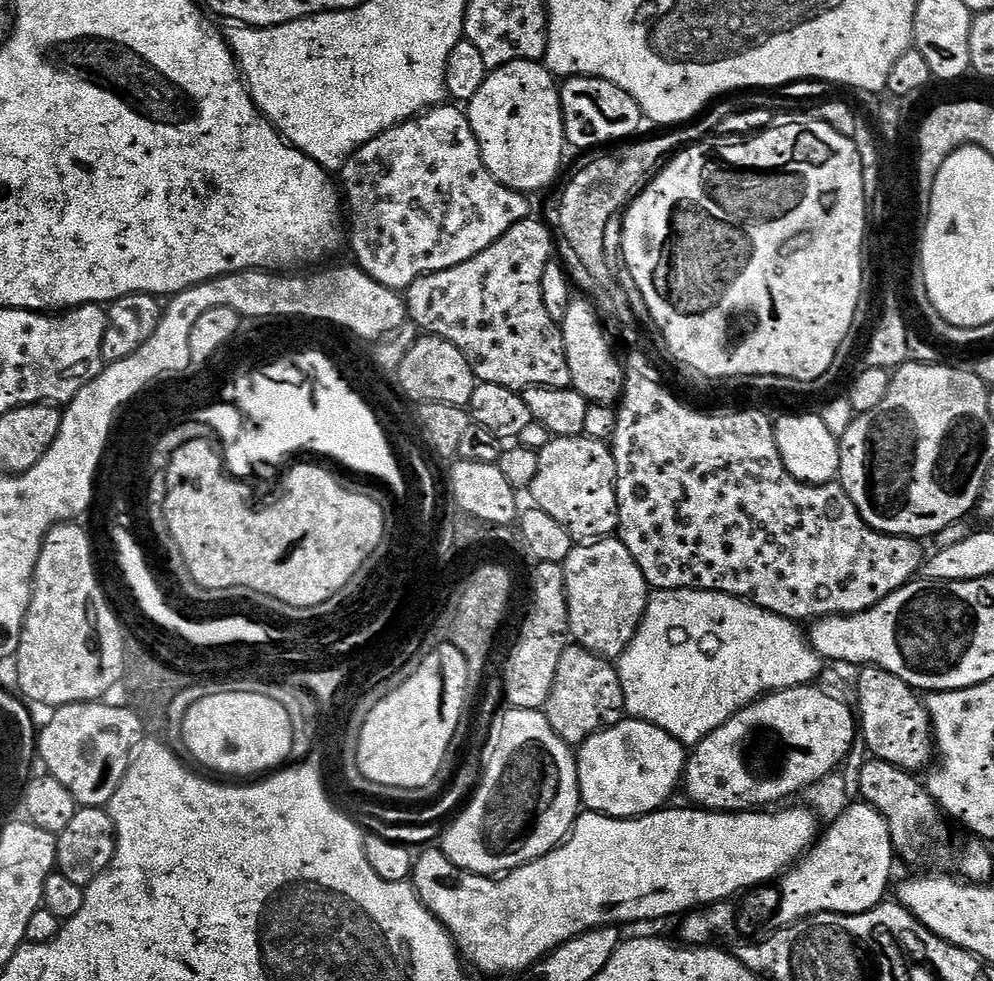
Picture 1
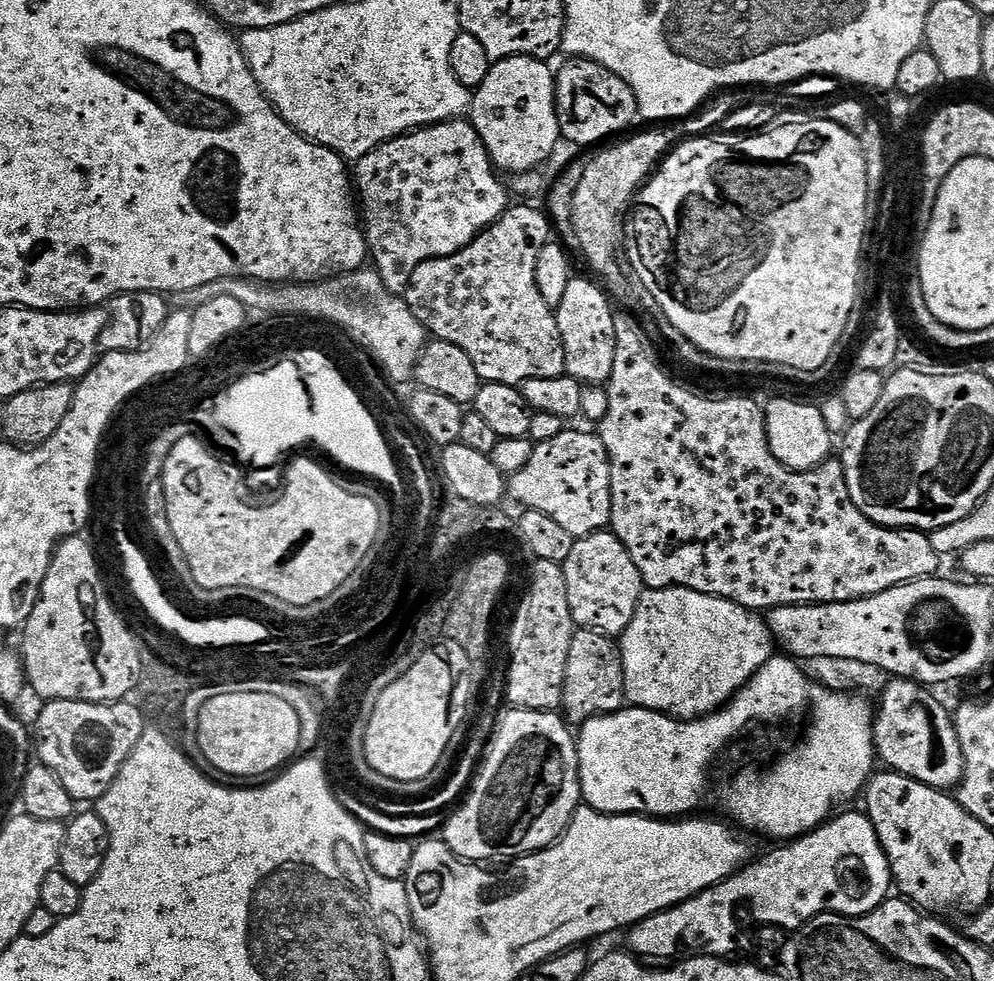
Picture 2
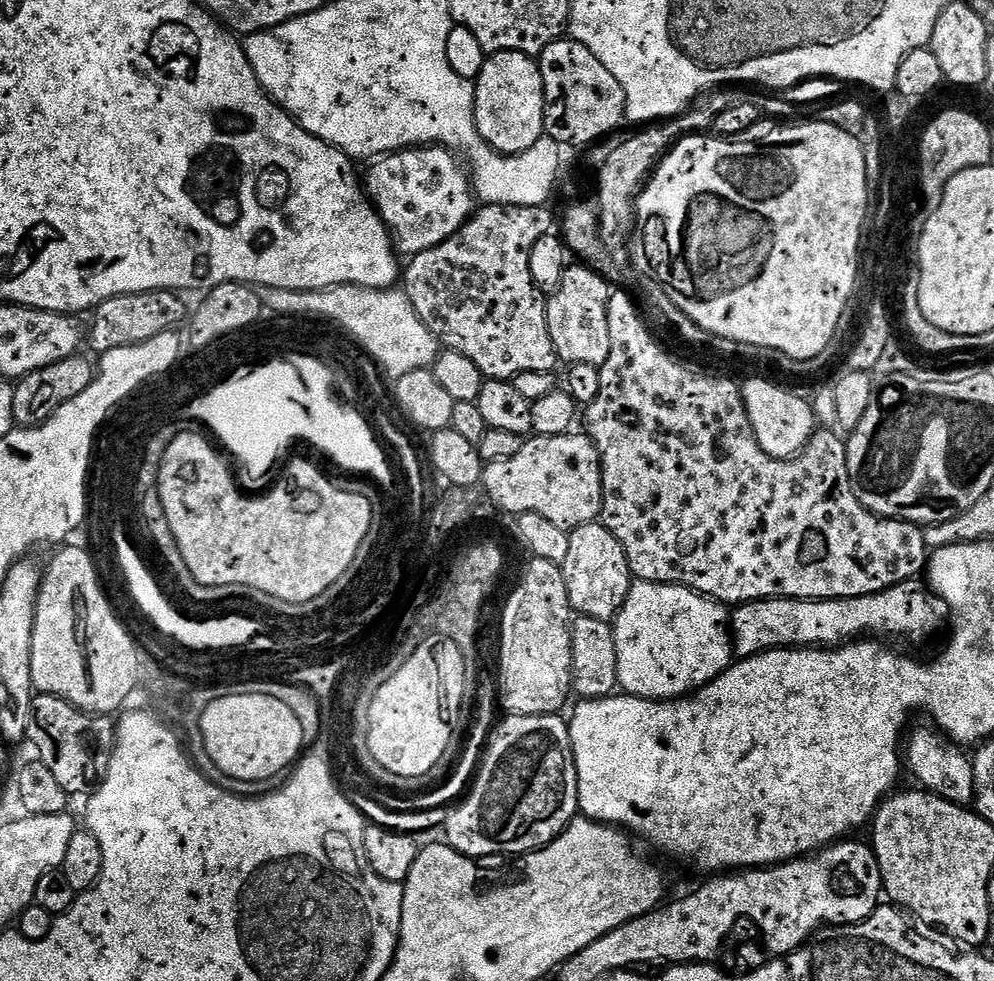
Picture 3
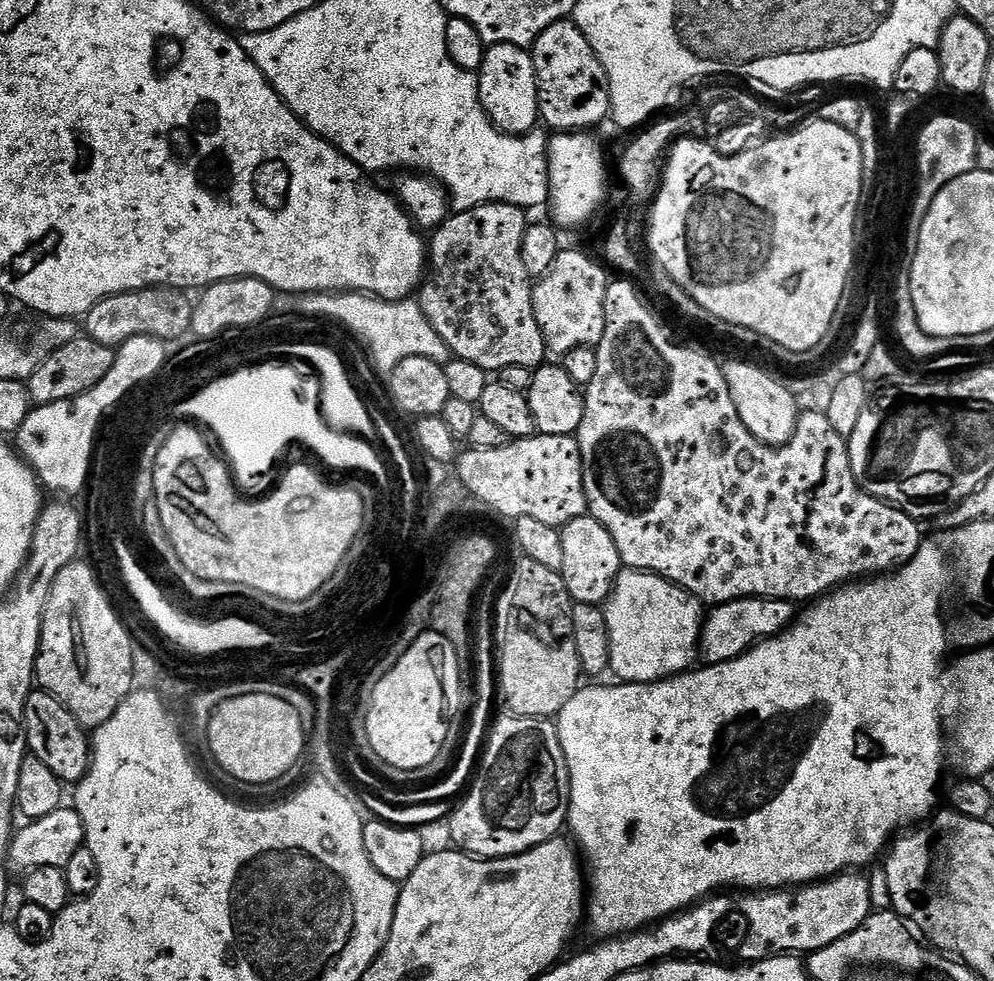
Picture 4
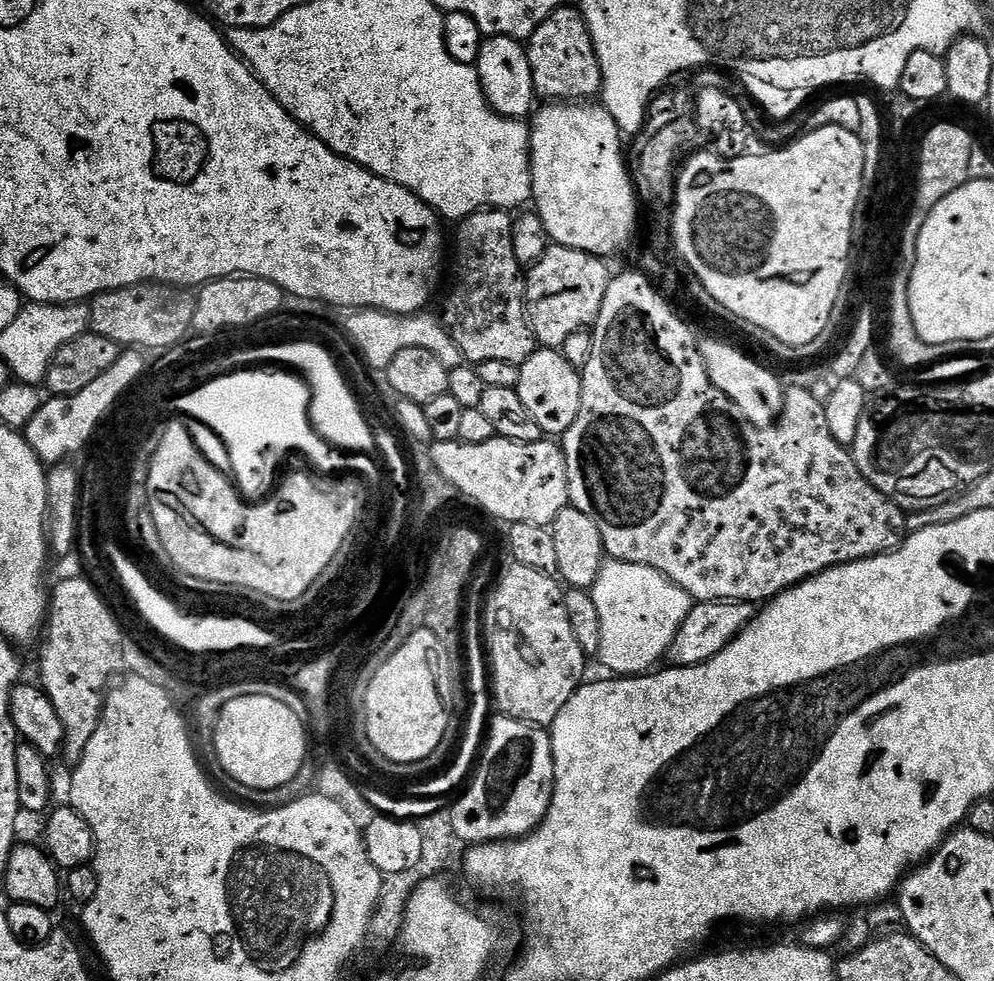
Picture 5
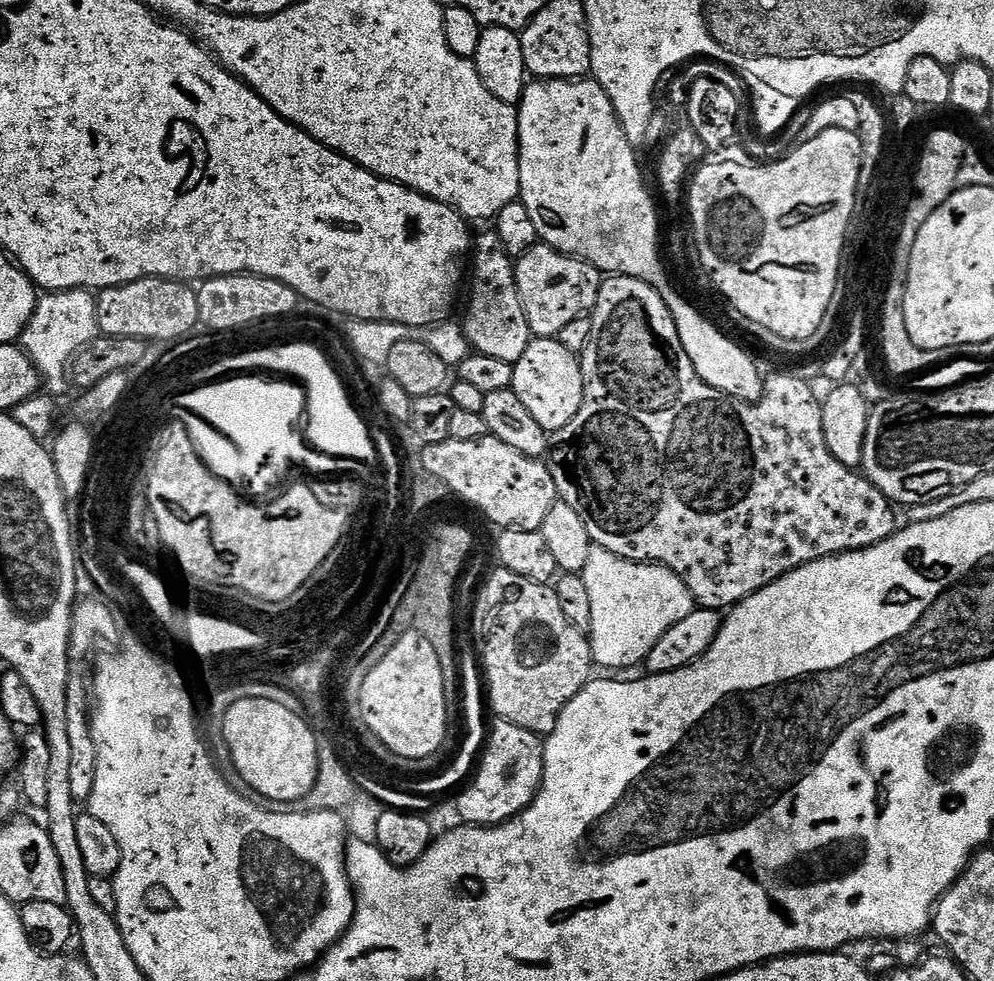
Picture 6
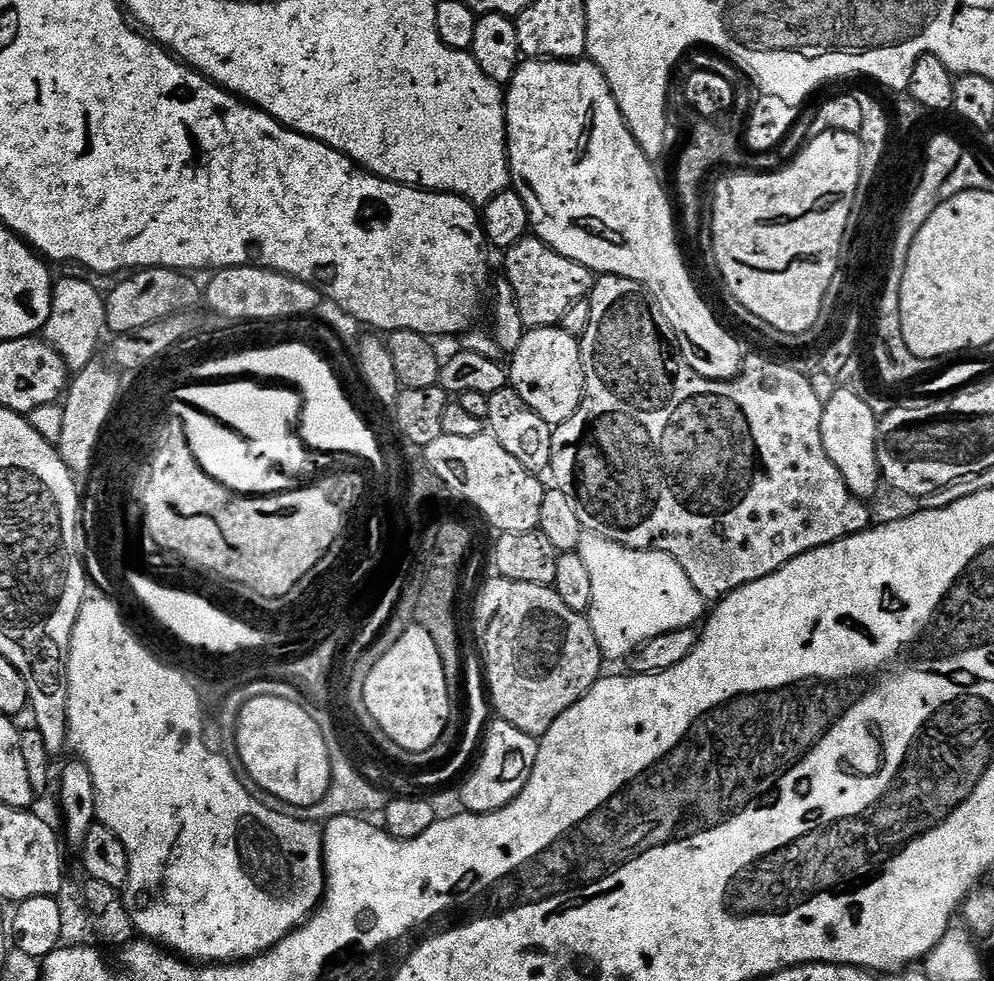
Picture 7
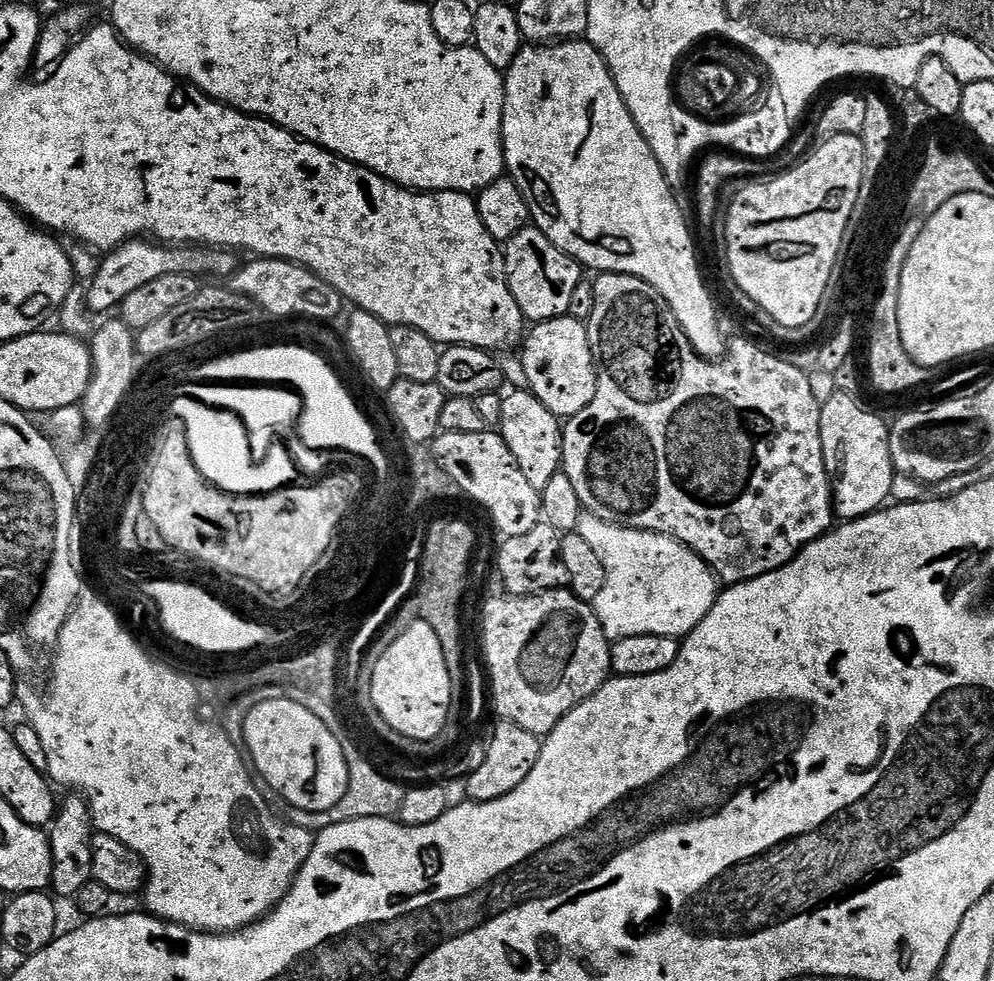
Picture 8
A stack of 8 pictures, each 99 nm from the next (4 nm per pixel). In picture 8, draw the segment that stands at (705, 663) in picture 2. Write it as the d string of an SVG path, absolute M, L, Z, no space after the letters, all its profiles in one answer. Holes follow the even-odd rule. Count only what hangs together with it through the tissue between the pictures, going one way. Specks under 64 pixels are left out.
M581 511L576 531L586 538L604 572L604 588L594 602L609 641L635 636L683 638L710 614L718 595L716 573L700 556L674 538L624 528Z

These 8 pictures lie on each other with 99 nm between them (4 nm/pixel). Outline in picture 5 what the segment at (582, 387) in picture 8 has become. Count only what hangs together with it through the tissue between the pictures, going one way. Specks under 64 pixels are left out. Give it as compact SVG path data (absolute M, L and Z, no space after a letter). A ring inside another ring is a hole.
M537 347L535 352L520 365L516 393L518 398L529 408L530 414L538 421L538 426L549 437L560 438L570 426L574 426L574 418L578 418L578 410L582 402L581 373L571 365L560 350Z

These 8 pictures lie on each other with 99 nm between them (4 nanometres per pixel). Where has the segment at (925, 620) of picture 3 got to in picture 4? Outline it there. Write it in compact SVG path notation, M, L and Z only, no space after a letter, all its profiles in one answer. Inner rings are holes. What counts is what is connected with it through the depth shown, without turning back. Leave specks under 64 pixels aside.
M747 596L744 600L731 600L715 605L705 615L700 625L699 655L705 665L721 664L738 658L760 641L784 631L798 615L798 608L791 600L763 600L761 596Z

